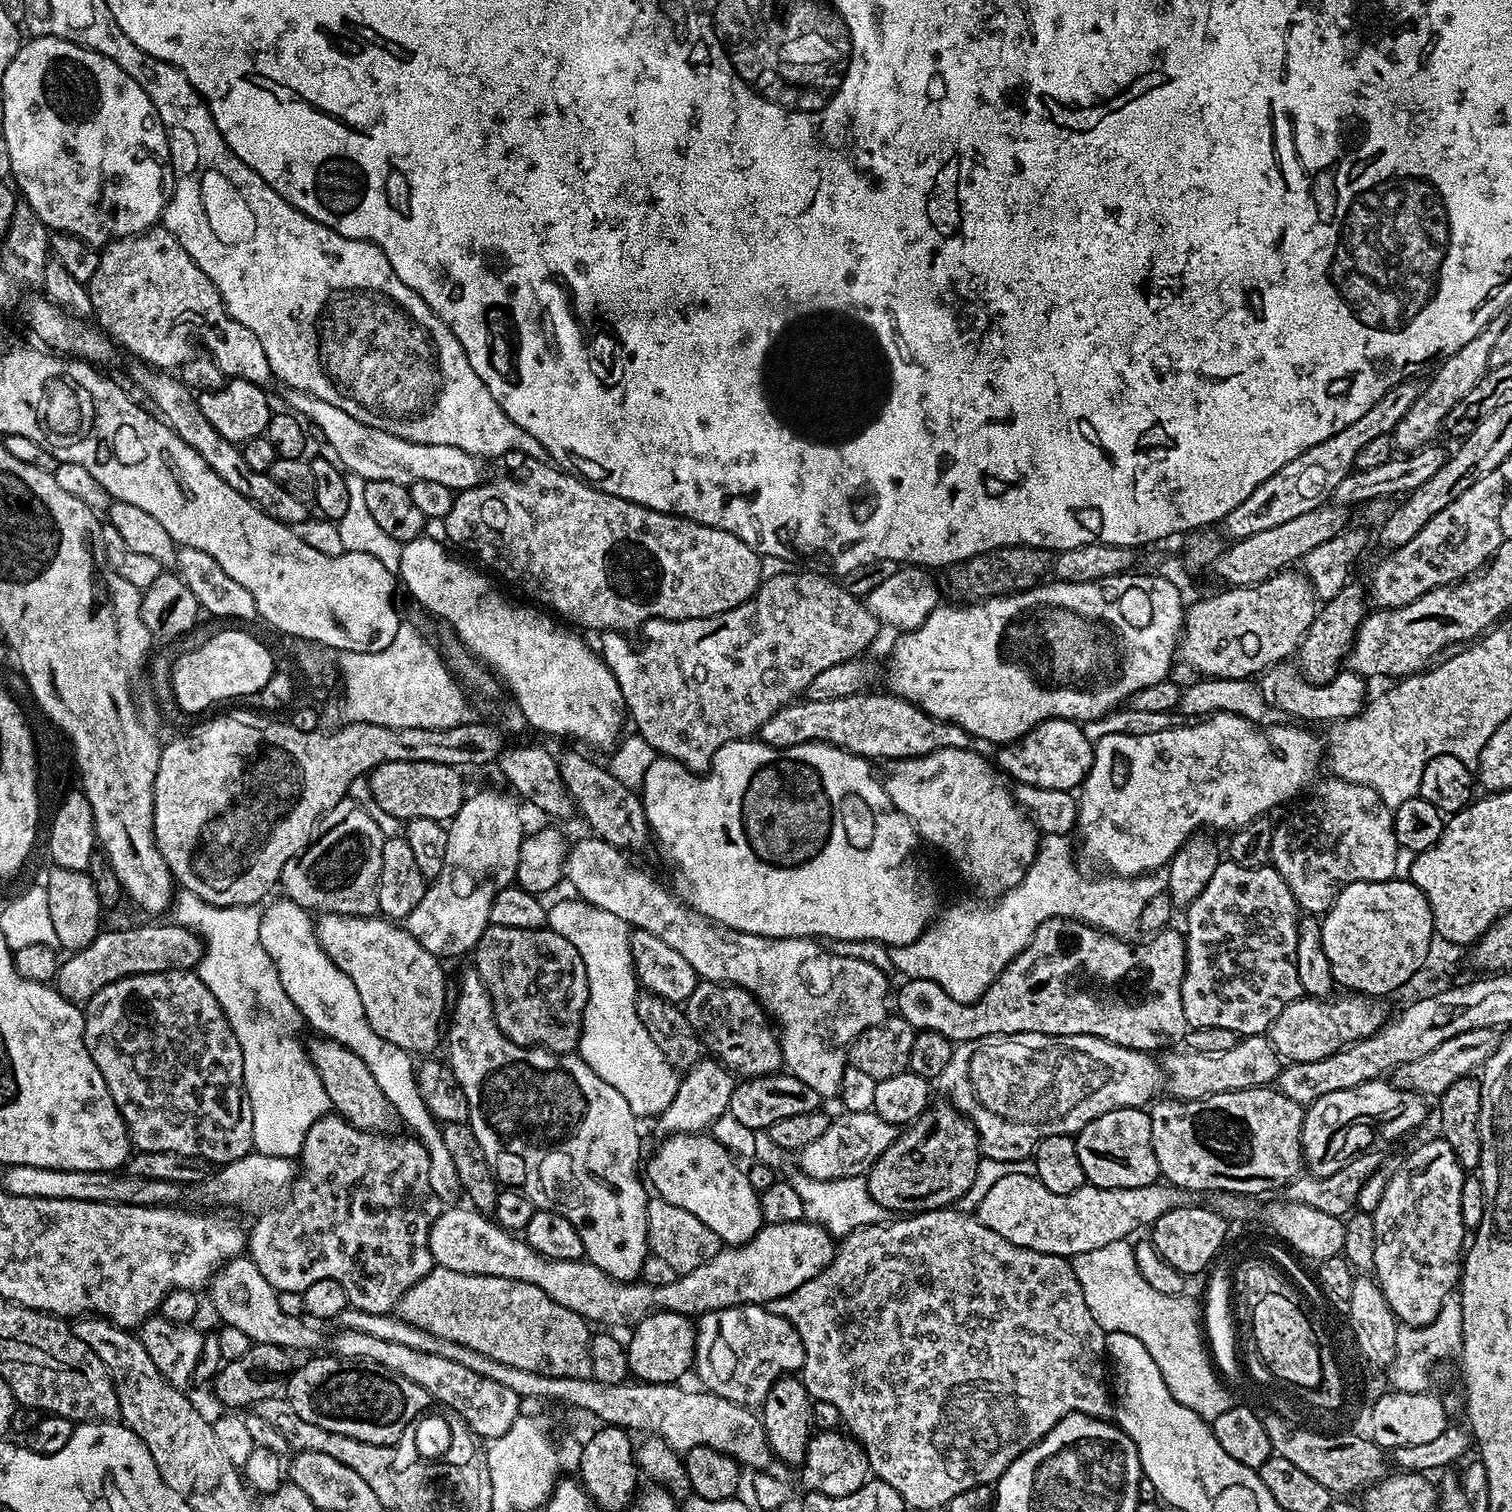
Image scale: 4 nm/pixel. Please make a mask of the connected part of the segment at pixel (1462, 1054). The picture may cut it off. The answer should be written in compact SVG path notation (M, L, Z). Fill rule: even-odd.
M1495 1028L1482 1030L1466 1030L1466 1034L1454 1034L1454 1038L1446 1038L1442 1046L1434 1046L1430 1054L1409 1064L1398 1066L1390 1076L1391 1083L1398 1088L1418 1092L1425 1098L1439 1098L1446 1089L1454 1086L1454 1082L1479 1073L1488 1059L1496 1052L1501 1037Z

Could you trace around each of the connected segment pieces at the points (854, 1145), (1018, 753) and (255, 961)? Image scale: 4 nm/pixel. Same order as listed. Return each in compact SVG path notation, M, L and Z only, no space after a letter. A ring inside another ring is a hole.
M844 1112L840 1114L840 1117L835 1117L831 1121L829 1128L820 1138L815 1139L814 1142L798 1152L799 1171L815 1180L841 1180L847 1176L863 1177L871 1168L872 1163L894 1143L897 1135L897 1125L878 1118L876 1112Z
M1047 720L1034 726L1010 744L1005 744L994 756L999 771L1005 777L1016 779L1017 785L1029 784L1046 790L1072 792L1079 789L1092 768L1093 741L1074 720Z
M208 904L208 933L195 928L203 939L204 956L198 965L200 981L218 998L224 1012L293 1012L294 1002L287 997L278 978L278 970L263 949L259 926L264 913L255 904L219 908Z

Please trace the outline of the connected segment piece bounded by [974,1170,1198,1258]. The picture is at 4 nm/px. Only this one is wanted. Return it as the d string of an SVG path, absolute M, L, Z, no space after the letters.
M1005 1171L994 1186L990 1186L990 1194L982 1198L982 1202L974 1213L976 1220L982 1222L994 1234L1002 1234L1006 1242L1014 1242L1014 1246L1026 1250L1038 1250L1042 1254L1054 1254L1075 1258L1086 1250L1099 1250L1102 1246L1110 1246L1110 1242L1128 1240L1131 1232L1139 1228L1147 1229L1155 1224L1162 1214L1175 1208L1187 1208L1197 1203L1197 1193L1176 1188L1167 1182L1157 1182L1150 1186L1137 1188L1095 1188L1093 1184L1085 1183L1084 1187L1074 1190L1074 1194L1054 1194L1054 1190L1046 1190L1042 1182L1035 1175L1024 1172Z

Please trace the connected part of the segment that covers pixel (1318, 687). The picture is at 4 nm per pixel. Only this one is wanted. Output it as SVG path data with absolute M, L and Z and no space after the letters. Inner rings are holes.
M1281 662L1273 664L1259 677L1258 685L1264 695L1265 702L1273 709L1285 712L1288 716L1297 716L1297 721L1324 720L1323 722L1335 722L1337 720L1349 720L1352 716L1361 715L1365 707L1364 684L1365 677L1359 676L1351 670L1341 670L1336 677L1325 684L1312 684L1304 677L1297 667L1291 663Z

